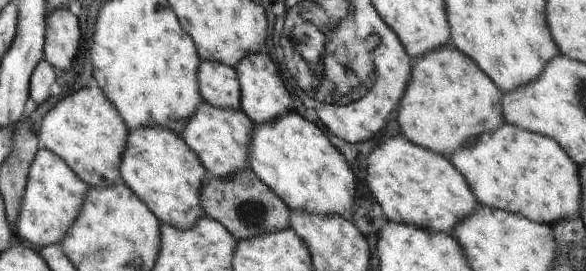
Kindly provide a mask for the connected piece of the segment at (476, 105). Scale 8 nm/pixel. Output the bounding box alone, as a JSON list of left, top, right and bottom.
[395,45,506,159]

